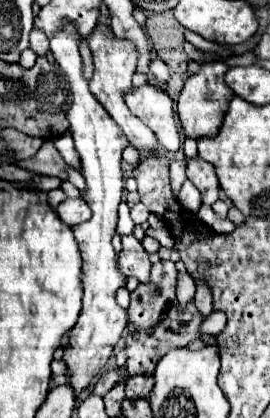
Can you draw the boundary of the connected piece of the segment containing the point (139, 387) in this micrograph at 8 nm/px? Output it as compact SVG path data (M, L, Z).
M130 376L126 380L126 398L130 402L136 402L136 400L148 396L152 386L154 386L154 378L152 376Z

